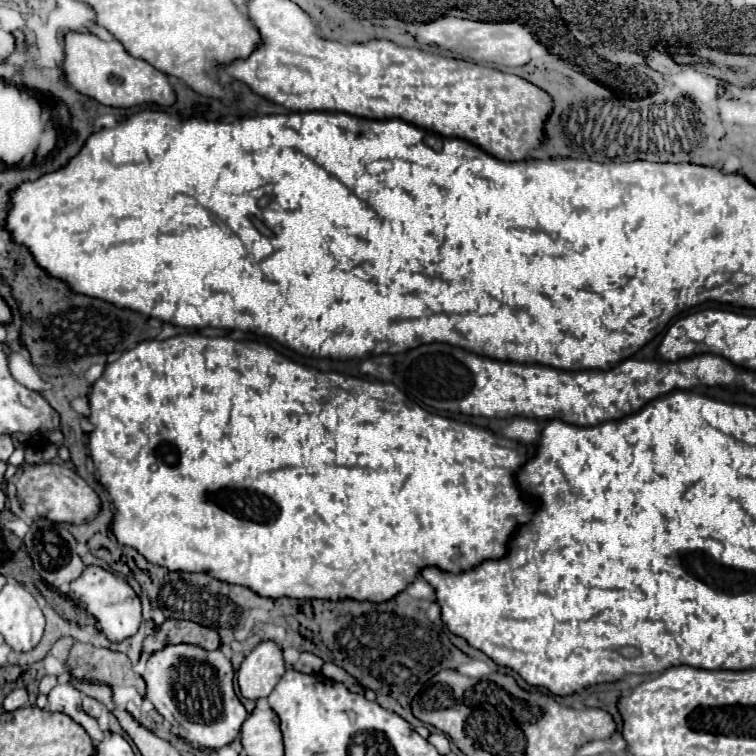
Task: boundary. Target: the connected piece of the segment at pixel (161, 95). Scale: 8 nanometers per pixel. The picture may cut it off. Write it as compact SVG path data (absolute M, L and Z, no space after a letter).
M94 34L66 36L64 80L78 92L114 108L132 108L142 104L158 104L170 108L176 102L176 92L170 86L166 74L152 68L148 62L130 56L118 40L104 42Z

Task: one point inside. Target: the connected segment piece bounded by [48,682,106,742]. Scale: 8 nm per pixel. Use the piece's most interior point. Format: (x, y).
(63, 698)

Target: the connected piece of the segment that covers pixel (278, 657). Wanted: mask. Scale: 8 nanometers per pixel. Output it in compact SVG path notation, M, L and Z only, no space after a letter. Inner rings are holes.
M270 640L260 642L240 664L238 686L242 696L248 700L268 698L284 672L282 650Z

